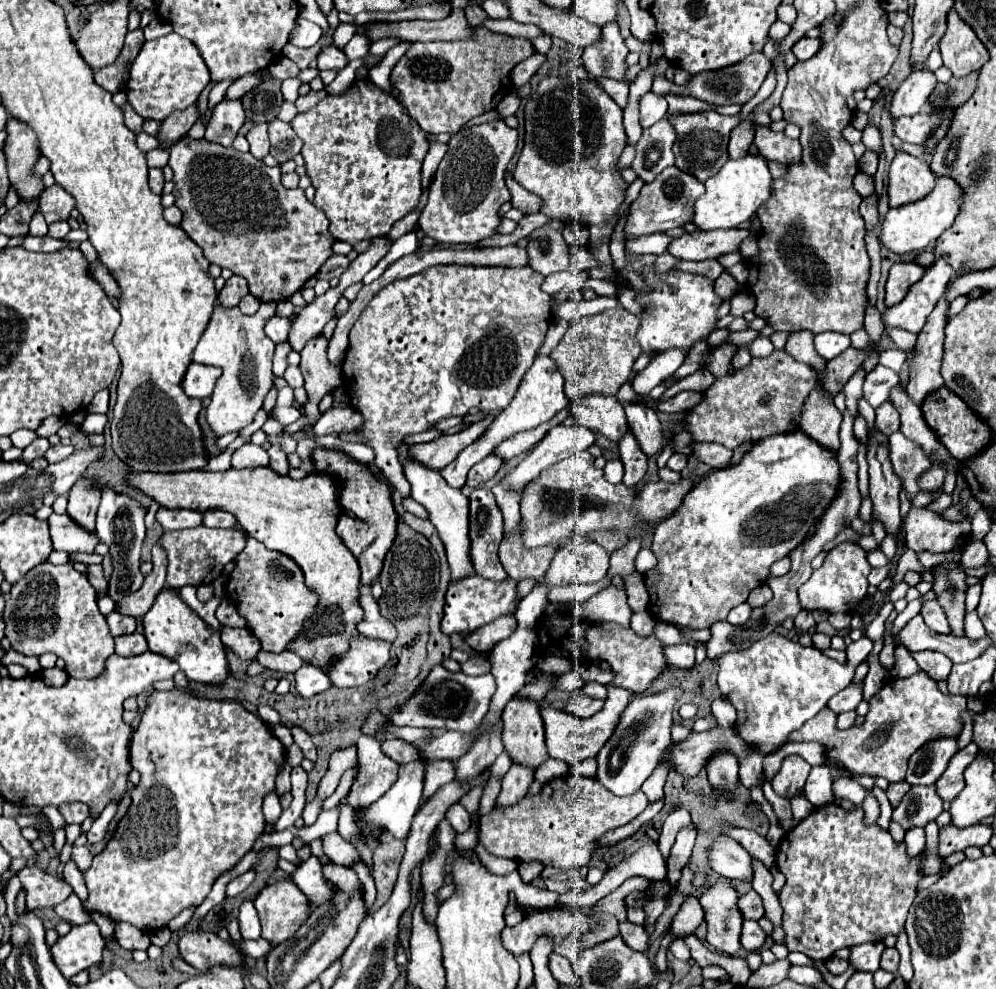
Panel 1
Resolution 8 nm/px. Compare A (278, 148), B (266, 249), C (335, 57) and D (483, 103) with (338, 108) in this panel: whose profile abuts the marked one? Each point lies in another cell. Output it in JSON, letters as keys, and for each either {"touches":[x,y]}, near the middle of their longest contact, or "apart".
{"A":{"touches":[297,136]},"B":{"touches":[327,219]},"C":"apart","D":{"touches":[410,114]}}

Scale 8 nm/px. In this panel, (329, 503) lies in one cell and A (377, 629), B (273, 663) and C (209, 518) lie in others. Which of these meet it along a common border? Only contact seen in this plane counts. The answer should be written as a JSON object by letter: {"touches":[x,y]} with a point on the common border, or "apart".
{"A":{"touches":[362,610]},"B":{"touches":[296,654]},"C":{"touches":[223,510]}}

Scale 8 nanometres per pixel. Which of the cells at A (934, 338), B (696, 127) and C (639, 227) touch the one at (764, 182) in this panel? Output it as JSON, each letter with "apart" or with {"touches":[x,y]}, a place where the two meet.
{"A":"apart","B":{"touches":[716,171]},"C":{"touches":[695,202]}}

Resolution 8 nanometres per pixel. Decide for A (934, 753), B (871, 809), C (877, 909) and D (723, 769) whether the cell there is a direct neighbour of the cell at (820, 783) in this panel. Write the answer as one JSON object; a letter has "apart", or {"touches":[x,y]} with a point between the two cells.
{"A":"apart","B":"apart","C":{"touches":[824,804]},"D":"apart"}

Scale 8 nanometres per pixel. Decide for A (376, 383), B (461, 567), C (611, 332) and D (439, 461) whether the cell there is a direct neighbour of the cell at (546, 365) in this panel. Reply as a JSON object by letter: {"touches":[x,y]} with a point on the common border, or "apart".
{"A":{"touches":[517,388]},"B":{"touches":[447,482]},"C":{"touches":[562,376]},"D":{"touches":[467,446]}}

